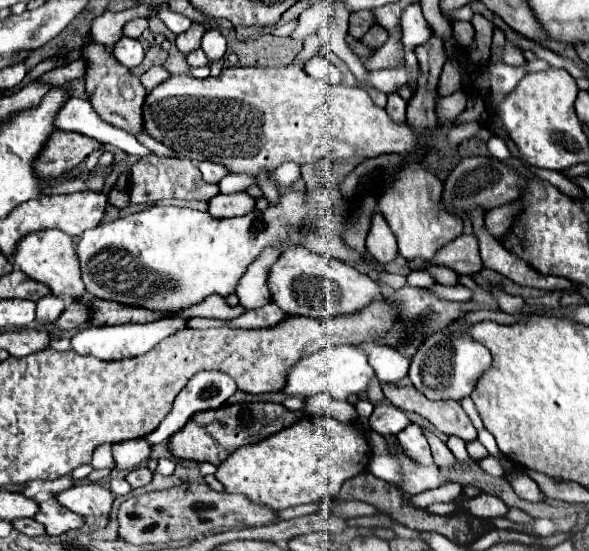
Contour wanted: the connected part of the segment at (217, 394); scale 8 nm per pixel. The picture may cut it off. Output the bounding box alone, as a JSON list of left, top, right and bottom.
[145,370,237,446]

